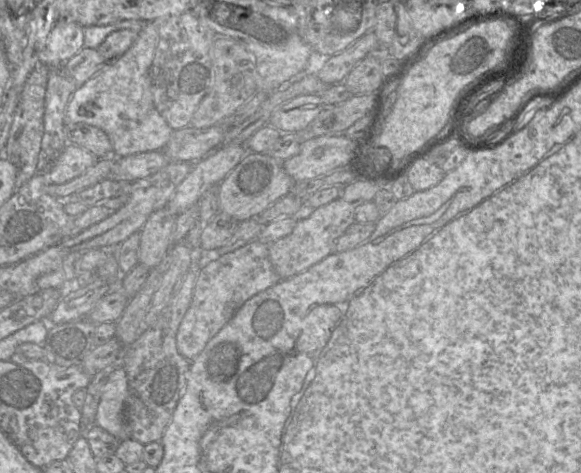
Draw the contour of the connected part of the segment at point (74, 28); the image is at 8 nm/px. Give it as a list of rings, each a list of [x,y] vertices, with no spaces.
[[[57,21],[50,31],[39,61],[50,69],[60,67],[84,47],[84,27],[72,21]]]

